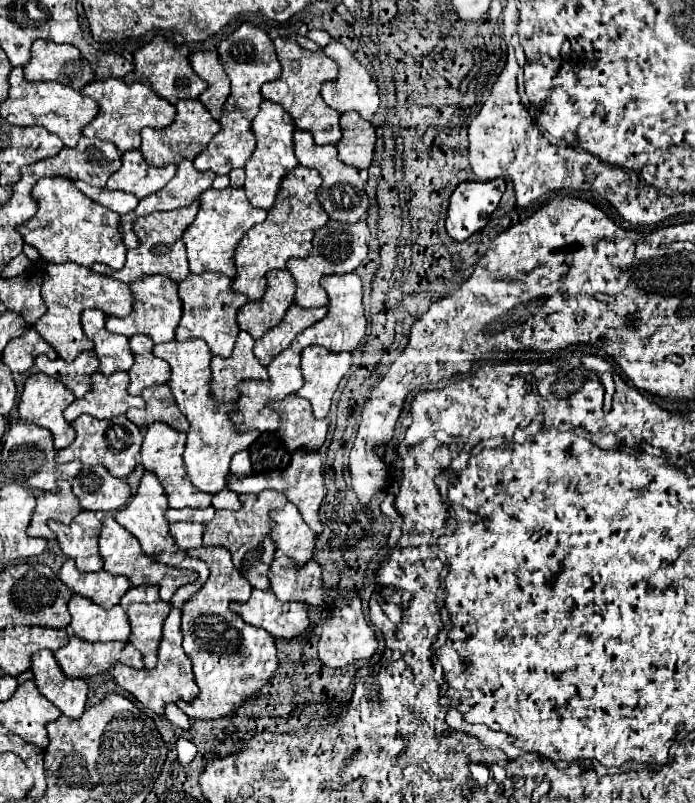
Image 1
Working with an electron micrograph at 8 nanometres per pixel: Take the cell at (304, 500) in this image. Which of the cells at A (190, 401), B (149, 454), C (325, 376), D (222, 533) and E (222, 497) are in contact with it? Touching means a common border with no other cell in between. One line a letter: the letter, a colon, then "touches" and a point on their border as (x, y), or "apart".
A: touches (225, 478)
B: apart
C: apart
D: touches (266, 489)
E: touches (231, 490)

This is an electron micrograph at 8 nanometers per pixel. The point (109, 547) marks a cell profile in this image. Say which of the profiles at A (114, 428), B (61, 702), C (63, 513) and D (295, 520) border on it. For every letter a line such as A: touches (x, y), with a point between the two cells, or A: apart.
A: apart
B: apart
C: apart
D: apart

